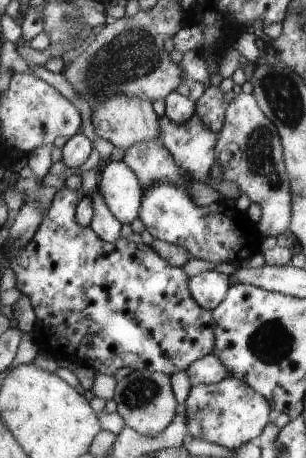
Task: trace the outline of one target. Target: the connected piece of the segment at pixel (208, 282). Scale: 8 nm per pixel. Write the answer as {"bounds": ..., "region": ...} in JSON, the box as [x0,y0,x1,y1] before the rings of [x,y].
{"bounds":[188,271,230,310],"region":[[[205,271],[188,280],[191,298],[205,310],[214,310],[230,290],[230,278],[216,271]]]}

